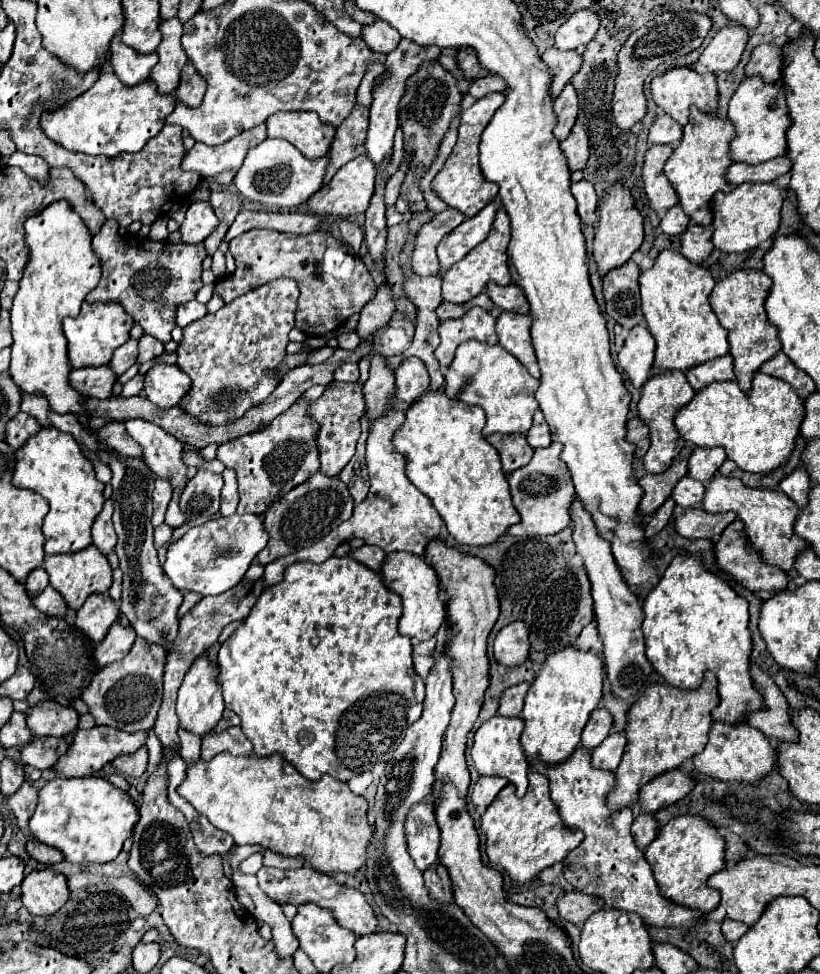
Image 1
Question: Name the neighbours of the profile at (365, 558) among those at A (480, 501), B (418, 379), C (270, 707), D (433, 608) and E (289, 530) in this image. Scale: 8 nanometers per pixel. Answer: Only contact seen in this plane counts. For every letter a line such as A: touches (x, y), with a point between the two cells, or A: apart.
A: apart
B: apart
C: touches (362, 564)
D: touches (382, 562)
E: apart

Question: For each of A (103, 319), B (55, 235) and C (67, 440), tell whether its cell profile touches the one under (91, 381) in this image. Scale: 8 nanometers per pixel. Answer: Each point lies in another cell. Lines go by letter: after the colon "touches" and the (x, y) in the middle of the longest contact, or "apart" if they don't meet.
A: touches (89, 366)
B: touches (72, 386)
C: apart

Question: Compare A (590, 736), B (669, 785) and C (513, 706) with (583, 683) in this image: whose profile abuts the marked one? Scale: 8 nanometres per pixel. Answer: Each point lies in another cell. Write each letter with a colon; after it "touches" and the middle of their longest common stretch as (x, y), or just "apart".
A: touches (586, 722)
B: apart
C: touches (524, 699)

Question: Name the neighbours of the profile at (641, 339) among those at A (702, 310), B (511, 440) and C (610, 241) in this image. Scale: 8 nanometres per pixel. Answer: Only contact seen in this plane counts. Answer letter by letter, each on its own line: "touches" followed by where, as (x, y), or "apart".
A: touches (654, 345)
B: apart
C: apart

